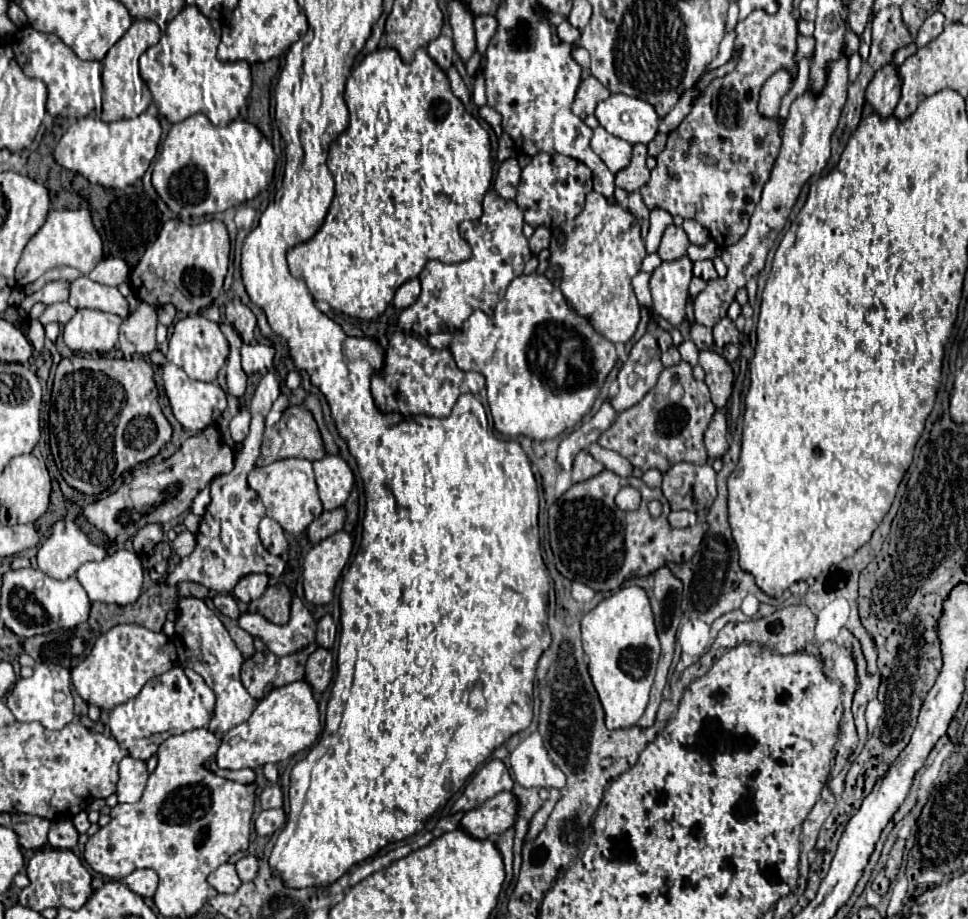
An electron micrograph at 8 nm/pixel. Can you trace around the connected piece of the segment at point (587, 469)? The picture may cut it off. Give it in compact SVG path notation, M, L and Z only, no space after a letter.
M582 450L576 458L574 458L574 466L572 466L572 480L574 482L582 482L588 480L596 474L600 474L604 470L604 466L600 462L596 462L586 450Z

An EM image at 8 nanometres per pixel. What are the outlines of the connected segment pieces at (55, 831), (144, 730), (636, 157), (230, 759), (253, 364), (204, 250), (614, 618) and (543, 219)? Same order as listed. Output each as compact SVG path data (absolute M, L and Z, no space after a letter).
M70 820L52 824L50 834L48 834L48 844L52 848L60 848L60 850L72 850L78 842L78 832L74 828L74 824Z
M174 666L162 676L156 676L144 684L140 694L120 706L110 714L110 732L120 748L126 748L132 758L148 760L156 754L158 746L174 734L182 734L196 728L206 728L216 703L214 692L206 686L200 674L190 668Z
M636 144L634 154L632 154L632 162L616 174L616 186L624 188L626 192L634 192L640 186L644 186L650 180L650 170L646 166L646 158L648 158L646 146Z
M300 680L276 688L266 698L262 698L246 722L238 724L236 728L232 728L222 736L222 744L214 754L214 760L218 768L228 768L228 770L256 768L268 762L280 762L312 746L320 730L322 730L320 714L318 714L318 704L312 696L312 688L310 684Z
M243 343L240 351L242 368L247 375L271 370L275 353L275 348L270 344Z
M168 220L162 225L156 242L148 246L140 264L132 270L130 288L132 288L132 294L142 302L148 302L152 306L174 304L176 310L194 314L194 312L210 306L222 292L228 262L230 262L230 238L228 238L224 222L210 220L204 224L192 226L192 224L184 224L180 220Z
M626 586L592 608L582 618L582 644L590 658L588 670L592 682L606 712L606 726L610 730L636 726L648 704L660 656L660 642L646 590L640 586Z
M538 152L530 158L528 166L522 170L522 178L518 184L516 204L524 212L524 220L532 226L560 226L566 220L572 220L582 212L582 204L586 194L592 190L592 172L582 162L562 156L562 154L546 154Z

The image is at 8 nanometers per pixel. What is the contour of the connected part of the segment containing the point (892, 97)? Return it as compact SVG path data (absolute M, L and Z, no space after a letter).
M886 64L874 74L870 88L866 90L866 102L872 106L872 112L878 112L882 118L890 116L900 100L902 82L898 76L896 64Z

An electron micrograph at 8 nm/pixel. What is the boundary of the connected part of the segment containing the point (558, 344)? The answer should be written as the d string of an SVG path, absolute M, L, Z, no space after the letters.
M540 274L514 278L506 296L498 302L494 318L488 318L482 310L472 312L462 328L454 332L450 352L460 370L478 370L486 378L494 428L504 436L528 436L532 440L550 440L566 428L574 428L592 410L600 386L618 360L614 344L574 314L562 292Z

